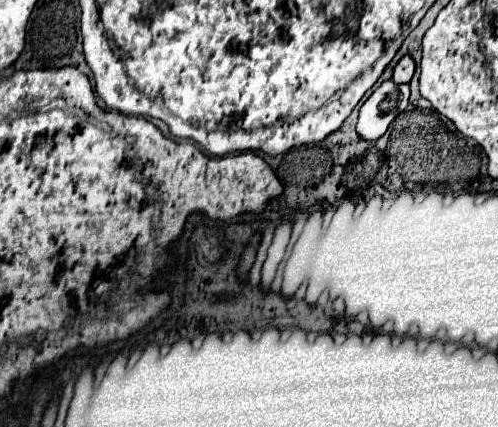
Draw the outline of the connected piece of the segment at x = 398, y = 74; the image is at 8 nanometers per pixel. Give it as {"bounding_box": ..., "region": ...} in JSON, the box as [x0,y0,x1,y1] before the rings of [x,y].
{"bounding_box":[393,56,415,84],"region":[[[403,56],[397,62],[395,70],[393,70],[393,82],[395,84],[409,84],[411,78],[413,78],[413,74],[415,74],[415,62],[413,62],[413,58],[411,56]]]}

